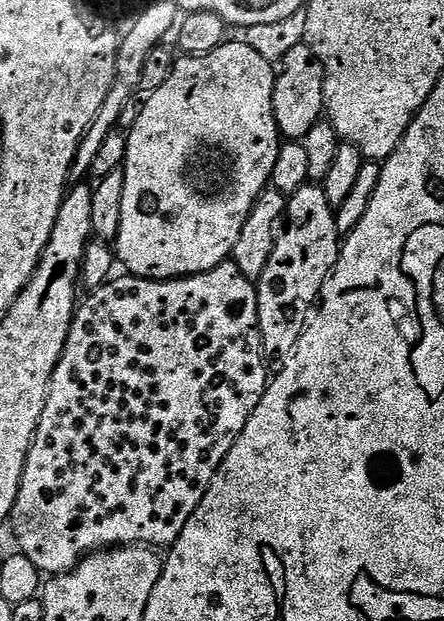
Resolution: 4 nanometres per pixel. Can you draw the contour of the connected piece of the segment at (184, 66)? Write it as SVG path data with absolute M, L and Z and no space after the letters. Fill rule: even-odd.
M227 41L221 43L212 53L207 55L187 55L179 58L172 69L172 77L160 85L160 89L147 94L146 104L141 104L136 121L128 129L126 135L126 162L122 168L124 173L124 205L120 205L120 233L116 240L116 259L126 266L129 274L140 279L185 279L187 275L203 275L205 271L216 269L227 262L236 249L236 241L240 241L240 233L244 229L244 221L252 213L256 201L263 191L271 186L272 169L276 169L276 157L283 140L278 133L274 116L274 81L275 64L264 61L256 49L252 49L244 41Z

